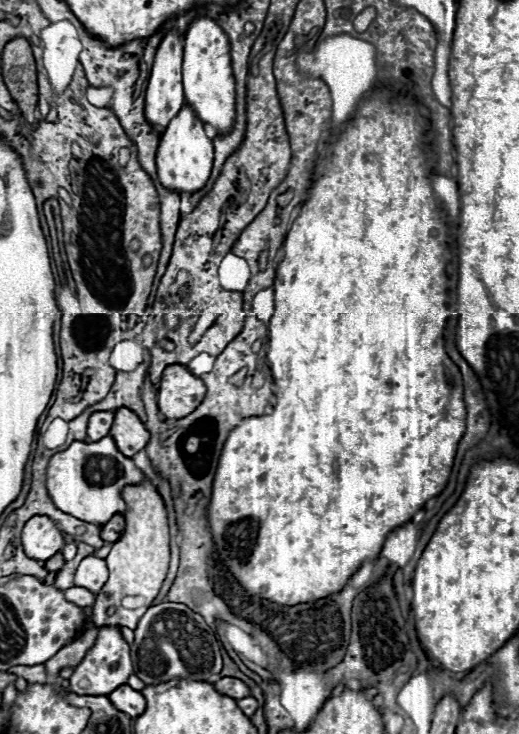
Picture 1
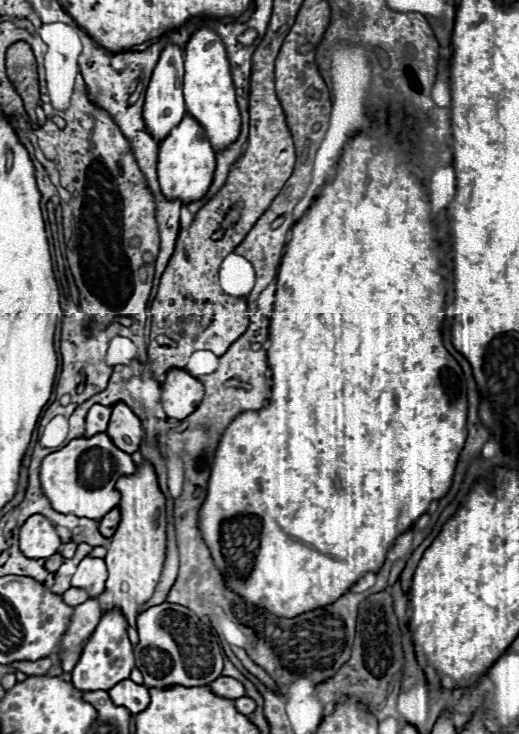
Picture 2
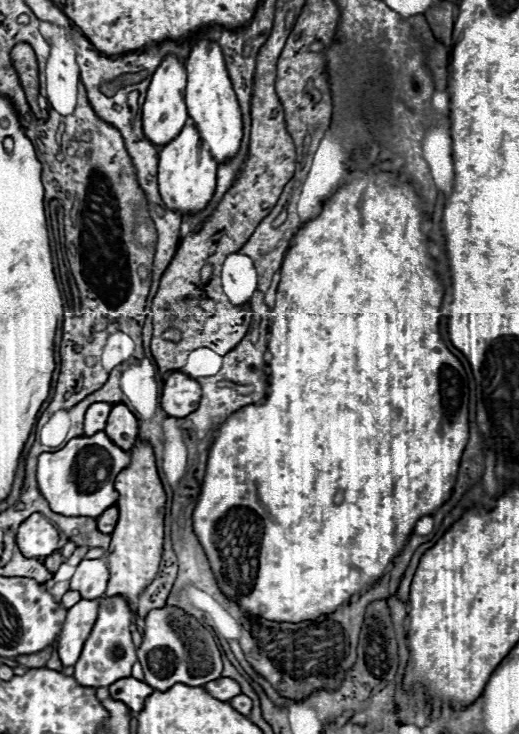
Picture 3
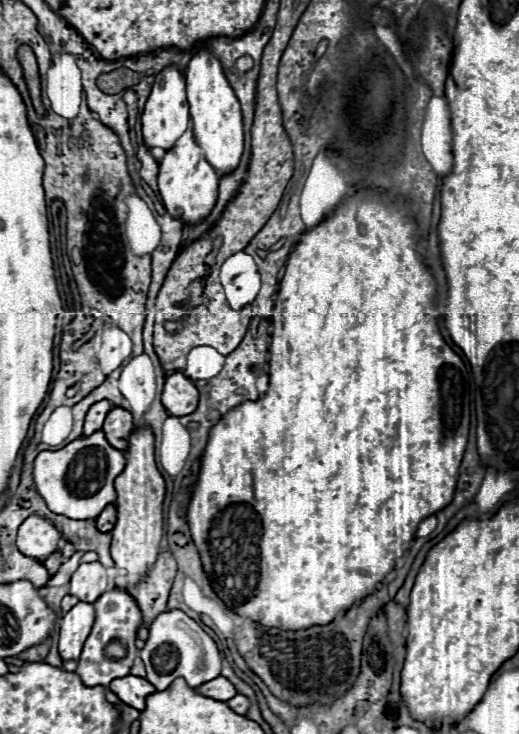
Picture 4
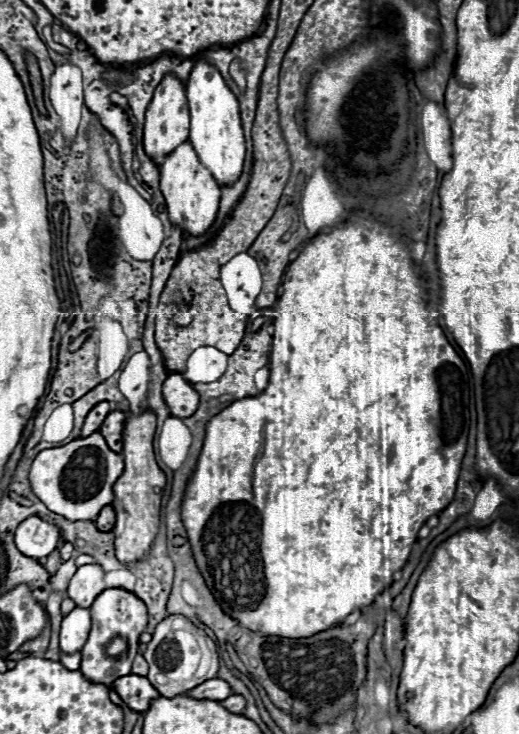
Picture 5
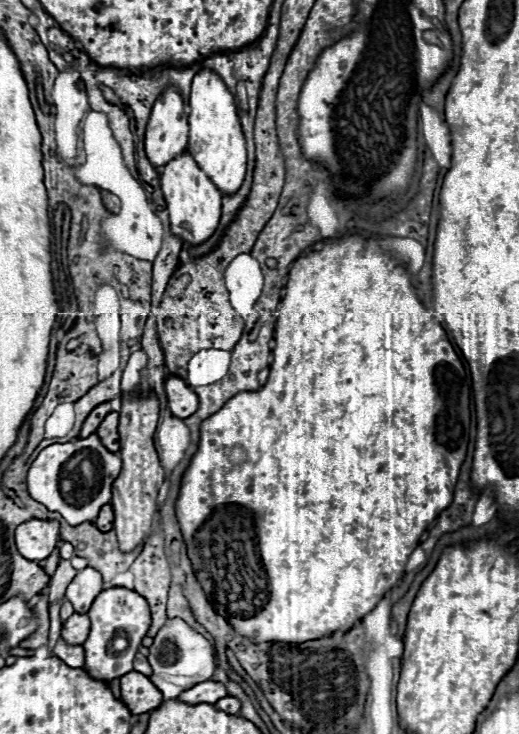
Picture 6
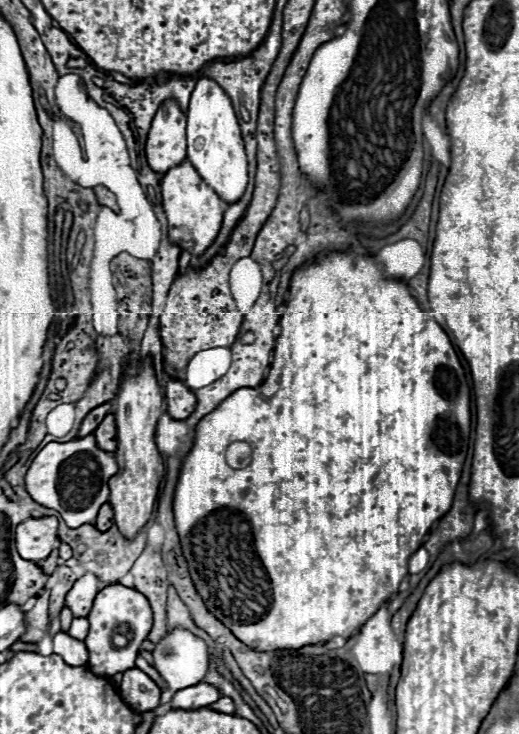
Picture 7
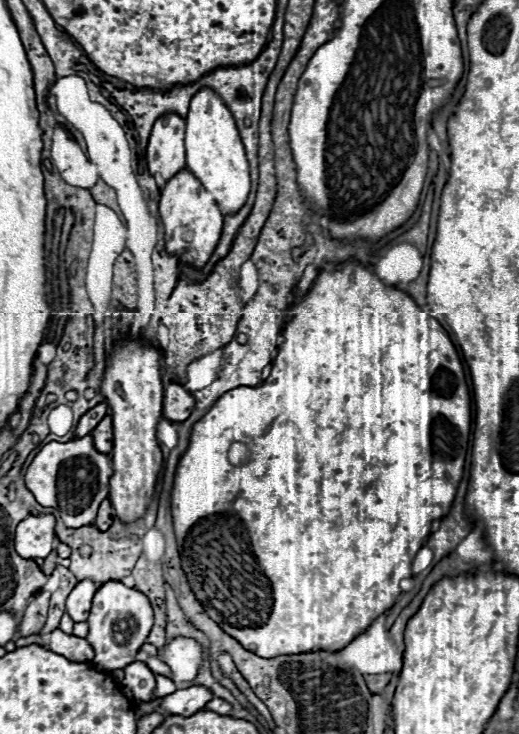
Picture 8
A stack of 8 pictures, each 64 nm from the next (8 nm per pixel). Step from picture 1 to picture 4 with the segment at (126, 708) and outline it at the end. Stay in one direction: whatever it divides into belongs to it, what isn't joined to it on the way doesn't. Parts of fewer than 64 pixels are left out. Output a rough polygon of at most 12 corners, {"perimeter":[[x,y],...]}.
{"perimeter":[[124,676],[110,690],[128,706],[142,710],[156,688],[138,676]]}

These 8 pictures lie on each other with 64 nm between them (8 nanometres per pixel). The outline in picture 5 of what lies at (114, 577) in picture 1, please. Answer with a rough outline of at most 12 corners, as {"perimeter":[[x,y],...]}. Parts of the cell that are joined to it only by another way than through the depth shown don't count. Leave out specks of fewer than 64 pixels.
{"perimeter":[[126,412],[114,554],[132,568],[160,528],[156,416]]}

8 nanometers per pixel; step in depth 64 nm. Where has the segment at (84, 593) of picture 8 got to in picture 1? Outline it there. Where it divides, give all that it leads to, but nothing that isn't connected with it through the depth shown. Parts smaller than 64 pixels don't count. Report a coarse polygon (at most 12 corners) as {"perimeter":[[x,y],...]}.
{"perimeter":[[86,556],[74,576],[76,586],[94,594],[108,580],[106,562]]}

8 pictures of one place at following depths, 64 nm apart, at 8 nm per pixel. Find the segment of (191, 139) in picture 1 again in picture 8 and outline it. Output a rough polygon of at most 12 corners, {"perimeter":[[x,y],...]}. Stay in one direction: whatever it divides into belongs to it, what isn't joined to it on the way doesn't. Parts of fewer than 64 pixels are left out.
{"perimeter":[[188,168],[164,184],[166,250],[202,268],[224,216]]}

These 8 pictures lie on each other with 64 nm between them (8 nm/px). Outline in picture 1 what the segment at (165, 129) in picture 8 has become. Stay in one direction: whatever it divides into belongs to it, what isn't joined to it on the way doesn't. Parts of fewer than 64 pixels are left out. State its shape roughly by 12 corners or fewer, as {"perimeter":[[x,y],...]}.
{"perimeter":[[170,30],[146,86],[146,120],[162,132],[184,106],[184,38]]}

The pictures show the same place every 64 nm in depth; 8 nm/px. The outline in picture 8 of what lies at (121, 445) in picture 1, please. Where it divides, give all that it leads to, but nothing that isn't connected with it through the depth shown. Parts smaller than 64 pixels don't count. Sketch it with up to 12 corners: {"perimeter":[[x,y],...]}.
{"perimeter":[[112,416],[94,428],[94,446],[102,454],[112,452]]}

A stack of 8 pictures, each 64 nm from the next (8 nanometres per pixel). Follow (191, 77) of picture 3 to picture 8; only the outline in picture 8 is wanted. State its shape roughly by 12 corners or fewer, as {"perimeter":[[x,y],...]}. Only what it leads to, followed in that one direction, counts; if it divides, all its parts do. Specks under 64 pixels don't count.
{"perimeter":[[212,88],[186,116],[186,166],[224,216],[250,192],[234,116]]}

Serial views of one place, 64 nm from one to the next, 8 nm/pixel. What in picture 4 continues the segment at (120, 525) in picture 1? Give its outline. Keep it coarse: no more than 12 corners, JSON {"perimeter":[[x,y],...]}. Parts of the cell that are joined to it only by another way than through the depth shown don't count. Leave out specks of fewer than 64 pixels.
{"perimeter":[[110,504],[96,518],[100,532],[110,532],[116,524],[116,506]]}

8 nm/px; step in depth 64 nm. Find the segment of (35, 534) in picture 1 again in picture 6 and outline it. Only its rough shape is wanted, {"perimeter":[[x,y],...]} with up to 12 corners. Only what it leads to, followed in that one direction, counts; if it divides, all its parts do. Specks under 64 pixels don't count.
{"perimeter":[[32,518],[16,528],[18,552],[44,560],[58,546],[58,522]]}

